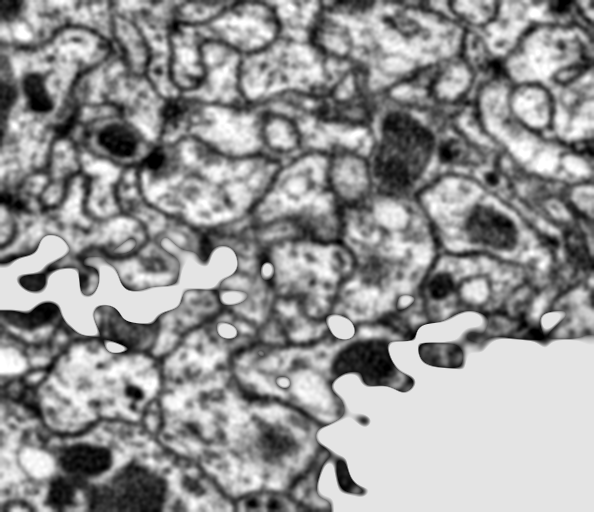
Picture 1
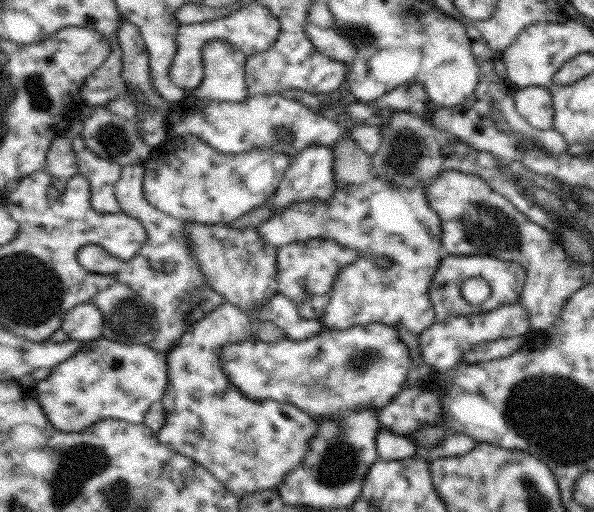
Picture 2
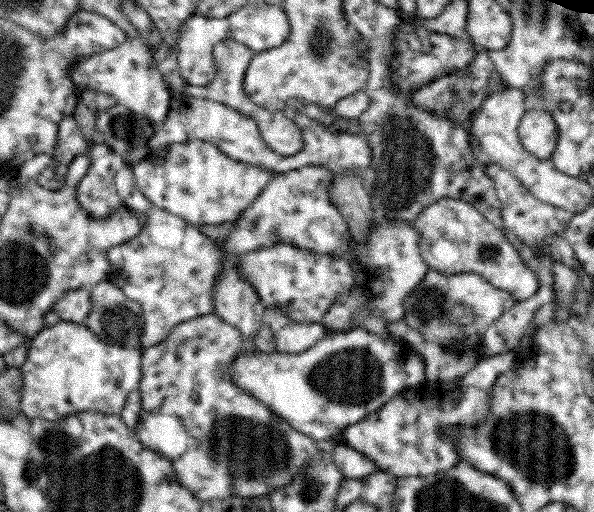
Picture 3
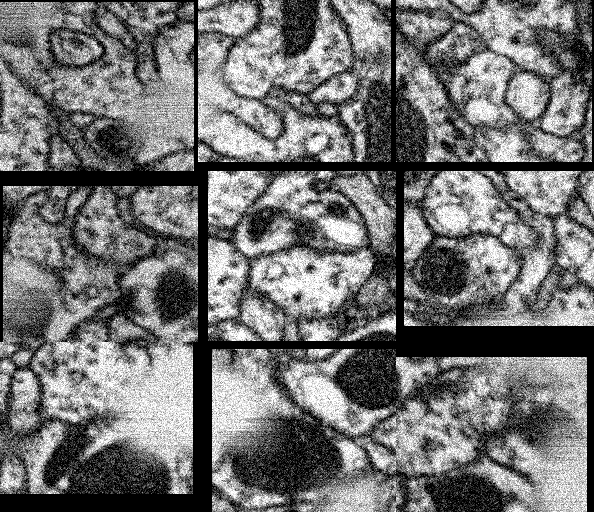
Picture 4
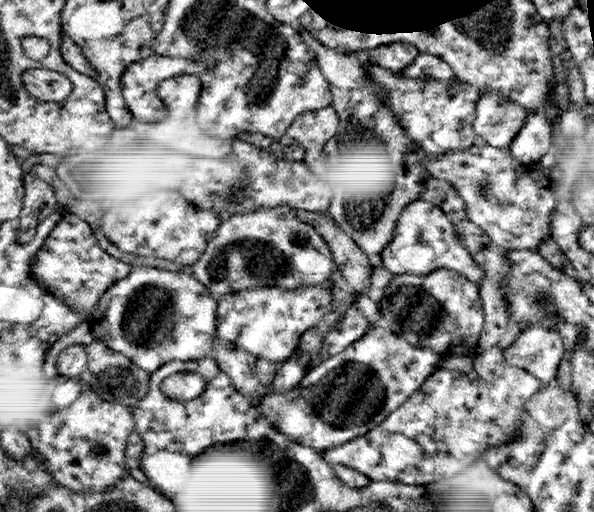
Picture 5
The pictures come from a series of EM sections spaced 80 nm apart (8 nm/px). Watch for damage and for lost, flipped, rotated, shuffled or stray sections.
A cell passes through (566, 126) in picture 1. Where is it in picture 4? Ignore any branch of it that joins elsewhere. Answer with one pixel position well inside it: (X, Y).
(567, 113)

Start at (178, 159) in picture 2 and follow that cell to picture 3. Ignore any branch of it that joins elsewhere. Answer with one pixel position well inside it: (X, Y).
(197, 182)

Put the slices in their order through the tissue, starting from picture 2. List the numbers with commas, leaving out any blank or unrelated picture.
2, 1, 3, 4, 5

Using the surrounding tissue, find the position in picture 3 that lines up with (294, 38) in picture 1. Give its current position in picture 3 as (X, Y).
(309, 44)

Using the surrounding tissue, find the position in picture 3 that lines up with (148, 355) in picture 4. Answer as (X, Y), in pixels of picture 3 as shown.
(137, 364)

